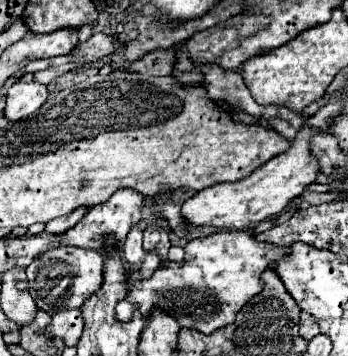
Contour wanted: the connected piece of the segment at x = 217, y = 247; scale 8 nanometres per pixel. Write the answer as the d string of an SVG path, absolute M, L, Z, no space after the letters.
M246 230L216 232L206 238L196 238L190 240L184 250L186 258L180 264L164 260L150 278L142 278L138 272L128 276L128 294L116 306L116 318L120 322L128 322L132 318L134 306L138 306L146 320L150 318L152 310L160 308L176 318L182 328L210 334L234 322L238 310L242 310L250 298L262 292L264 282L260 276L268 264L290 254L290 248L258 242Z

